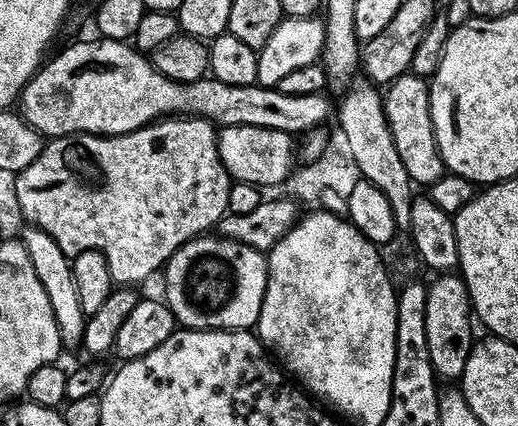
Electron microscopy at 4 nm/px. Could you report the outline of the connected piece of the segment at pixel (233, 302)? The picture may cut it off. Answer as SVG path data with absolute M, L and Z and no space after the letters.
M218 236L190 238L167 262L166 274L165 301L180 327L189 330L246 330L258 323L267 287L264 251Z

